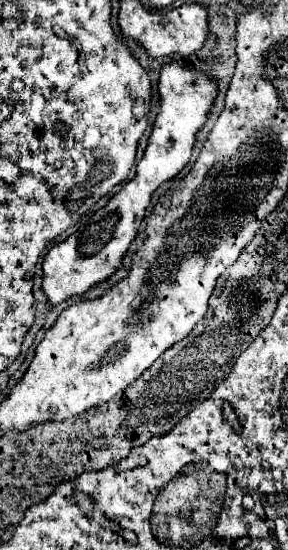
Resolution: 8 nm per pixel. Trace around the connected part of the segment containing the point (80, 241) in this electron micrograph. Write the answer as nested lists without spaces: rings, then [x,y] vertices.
[[[168,63],[160,71],[158,81],[160,111],[156,115],[152,135],[142,161],[136,165],[136,177],[128,181],[102,209],[98,209],[90,223],[66,237],[62,243],[50,247],[42,263],[42,291],[52,305],[58,305],[74,295],[86,293],[92,285],[108,279],[122,263],[126,249],[138,233],[152,193],[168,179],[176,177],[188,163],[196,133],[204,125],[212,101],[218,93],[216,81],[202,73],[192,73],[176,63]]]

